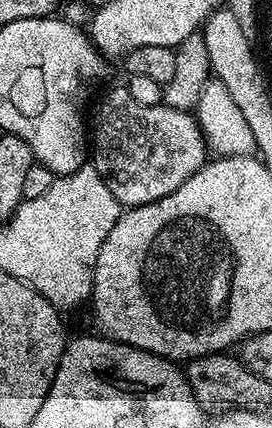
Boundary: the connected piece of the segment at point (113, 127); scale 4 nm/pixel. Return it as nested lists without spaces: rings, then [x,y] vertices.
[[[126,87],[104,94],[98,105],[94,129],[92,125],[92,167],[123,207],[150,205],[156,199],[164,199],[164,195],[172,195],[172,191],[176,191],[180,183],[196,175],[207,163],[206,149],[208,150],[208,142],[193,112],[185,113],[163,104],[144,107],[136,103],[136,99],[132,99],[130,90]]]

